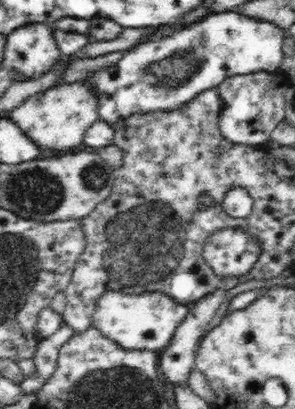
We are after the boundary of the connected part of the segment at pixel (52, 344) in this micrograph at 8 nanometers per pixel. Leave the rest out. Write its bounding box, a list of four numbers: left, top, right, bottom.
[20,324,81,393]

